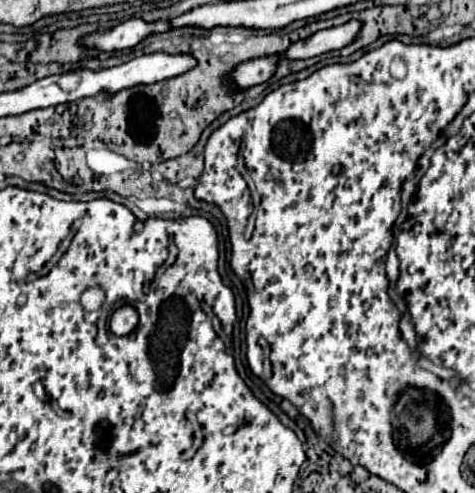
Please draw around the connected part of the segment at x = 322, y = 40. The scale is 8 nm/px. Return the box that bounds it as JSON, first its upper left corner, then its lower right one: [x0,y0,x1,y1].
[287,19,363,59]

